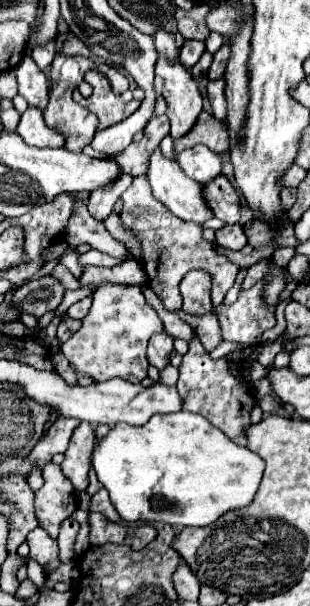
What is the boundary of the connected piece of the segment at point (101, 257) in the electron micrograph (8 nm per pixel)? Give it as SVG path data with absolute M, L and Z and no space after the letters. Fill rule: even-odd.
M90 250L86 254L80 256L80 266L86 266L86 264L94 264L94 266L116 266L116 264L122 264L122 260L116 260L104 252L98 252L98 250Z

